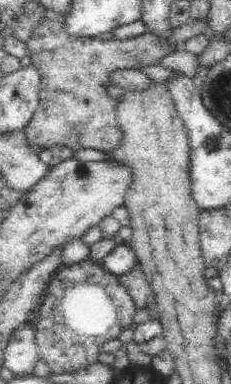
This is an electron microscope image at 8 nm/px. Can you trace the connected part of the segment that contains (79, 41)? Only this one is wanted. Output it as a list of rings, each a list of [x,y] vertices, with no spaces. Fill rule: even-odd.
[[[189,18],[186,23],[174,28],[169,37],[171,46],[148,32],[130,39],[110,38],[105,41],[97,36],[68,36],[62,30],[60,19],[41,20],[25,41],[28,56],[41,75],[39,105],[23,129],[29,144],[44,150],[57,144],[48,141],[62,141],[62,145],[72,150],[114,150],[122,141],[122,130],[116,120],[118,100],[110,98],[106,92],[106,88],[110,87],[110,71],[134,65],[159,64],[165,56],[177,50],[176,45],[181,48],[185,41],[198,33],[209,34],[207,19],[198,21]]]

